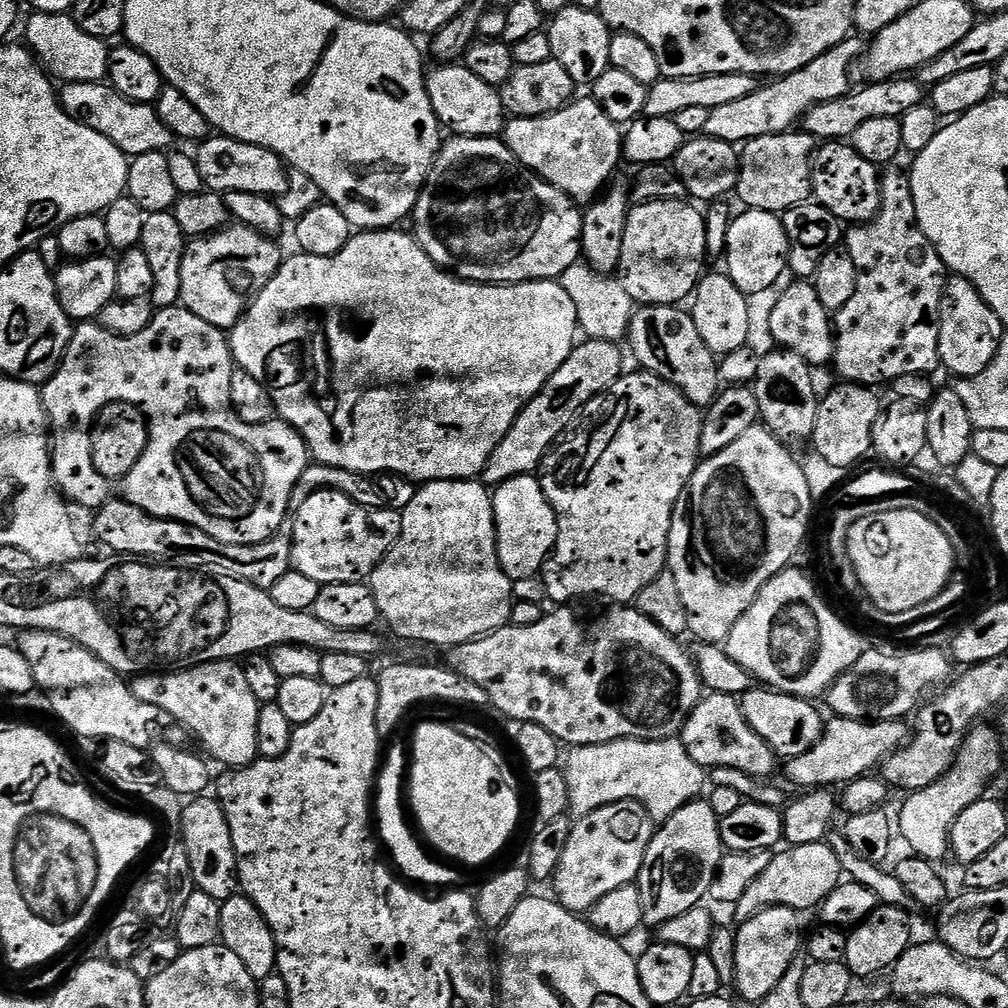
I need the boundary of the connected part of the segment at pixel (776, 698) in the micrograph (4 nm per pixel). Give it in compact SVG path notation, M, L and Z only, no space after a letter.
M764 686L753 687L751 692L739 697L739 701L742 714L746 722L750 722L754 734L765 740L777 757L791 758L806 754L806 750L813 748L822 738L826 720L825 717L820 717L813 701L804 700L801 696L788 696Z

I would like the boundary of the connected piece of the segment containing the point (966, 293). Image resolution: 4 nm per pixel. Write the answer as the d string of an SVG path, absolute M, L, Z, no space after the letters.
M955 274L947 277L942 294L940 311L940 337L938 350L943 371L953 372L953 377L977 376L994 362L998 346L1006 334L1006 325L994 314L992 307L978 294L970 281Z

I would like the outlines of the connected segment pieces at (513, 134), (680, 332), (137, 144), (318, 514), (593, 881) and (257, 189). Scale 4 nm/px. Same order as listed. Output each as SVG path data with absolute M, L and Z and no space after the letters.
M580 99L542 118L509 119L502 139L522 166L562 190L576 205L587 206L609 187L611 176L622 163L624 142L621 125L612 121L596 100Z
M654 304L644 306L633 315L632 324L628 327L626 344L632 347L632 352L636 355L636 360L641 369L645 372L653 372L658 378L670 382L675 388L680 389L680 393L690 402L694 402L696 407L707 410L716 403L721 391L722 381L720 378L720 366L717 356L702 342L702 334L698 334L698 326L694 326L694 318L691 311L683 307L670 304Z
M74 82L64 84L58 92L60 104L78 122L90 126L90 130L98 130L102 138L110 138L118 150L131 158L150 154L151 152L164 152L171 144L174 144L174 137L170 130L158 118L155 107L142 102L134 102L126 98L112 87L111 83L101 82Z
M325 490L310 494L302 506L294 510L292 520L292 568L325 584L359 584L367 581L372 571L384 560L384 555L394 546L402 530L402 518L395 508L363 508L346 494Z
M637 800L607 804L579 817L572 825L569 841L558 862L554 877L555 899L566 910L586 914L601 898L606 898L606 894L639 881L642 862L657 827L657 821L650 818L646 806Z
M212 134L197 148L200 149L196 152L196 172L204 183L201 185L209 192L225 194L232 191L245 191L246 194L275 198L282 194L282 190L286 190L289 169L278 154L262 146Z

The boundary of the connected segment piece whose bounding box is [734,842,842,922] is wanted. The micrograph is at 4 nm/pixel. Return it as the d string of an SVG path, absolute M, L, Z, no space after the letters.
M826 842L810 846L788 846L785 852L777 851L770 866L758 874L758 882L751 884L734 906L737 921L754 918L763 908L819 909L820 905L842 882L838 854Z

